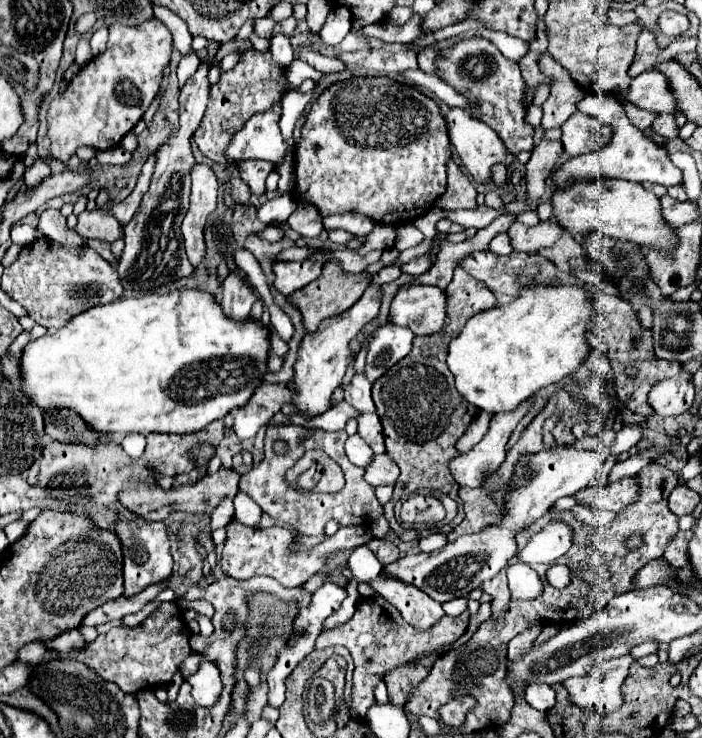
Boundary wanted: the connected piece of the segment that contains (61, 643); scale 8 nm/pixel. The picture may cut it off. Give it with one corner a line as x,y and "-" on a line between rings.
73,629
73,631
65,631
65,633
57,635
55,639
43,641
43,643
45,643
49,649
53,649
53,651
71,651
71,649
81,647
85,641
83,641
83,637
79,635
79,631

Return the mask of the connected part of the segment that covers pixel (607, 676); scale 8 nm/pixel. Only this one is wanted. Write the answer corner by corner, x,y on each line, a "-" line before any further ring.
631,655
609,659
595,665
589,675
567,679
563,685
569,693
573,705
599,713
613,713
623,703
621,685
627,677
629,665
633,663

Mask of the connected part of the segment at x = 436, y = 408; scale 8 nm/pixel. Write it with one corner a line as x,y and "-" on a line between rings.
461,267
455,269
455,277
447,287
449,305
445,327
427,337
415,337
411,353
391,367
377,383
373,385
373,401
377,405
379,419
383,423
387,455
399,465
401,475
395,483
391,501
383,507
385,517
393,533
401,535
401,525
393,515
393,505
401,495
411,493
413,489
433,489
439,491
447,485
453,485
453,475
449,471
449,459
455,459
459,451
455,449
461,435
469,429
471,421
479,413
477,407
465,403
463,395
453,385
453,373
449,371
445,357
451,339
465,327
467,319
495,307
495,295
475,277
465,273

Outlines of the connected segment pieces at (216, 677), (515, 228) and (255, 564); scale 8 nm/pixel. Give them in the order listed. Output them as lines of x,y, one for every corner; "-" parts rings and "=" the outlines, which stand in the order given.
201,653
201,667
187,681
193,687
191,695
193,695
195,703
201,707
207,707
207,709
213,707
223,693
219,667
215,663
211,663
207,659
207,655
203,655
203,653
=
513,223
509,233
513,251
525,251
525,253
539,253
543,247
553,247
553,243
563,235
563,229
555,223
539,223
537,227
525,227
521,223
=
227,525
227,541
221,555
221,571
233,579
251,579
255,575
269,575
277,579
283,587
299,587
307,583
311,575
321,571
327,563
327,557
339,551
351,551
359,545
365,545
373,539
371,529
367,527
341,527
335,535
327,537
323,543
305,549
297,543
297,535
285,527
253,529
247,525

